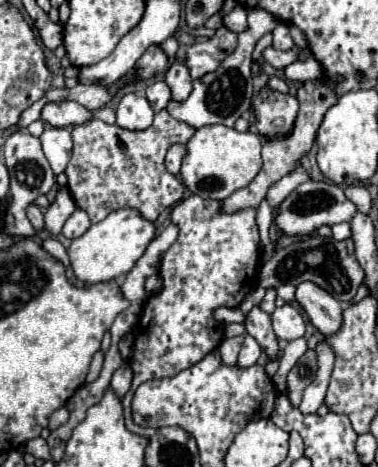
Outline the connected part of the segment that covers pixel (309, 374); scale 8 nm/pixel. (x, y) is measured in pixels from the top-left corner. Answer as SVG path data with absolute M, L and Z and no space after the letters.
M307 349L305 355L299 357L295 367L287 375L287 397L291 405L299 407L303 389L315 379L315 371L317 371L317 353L313 349Z

